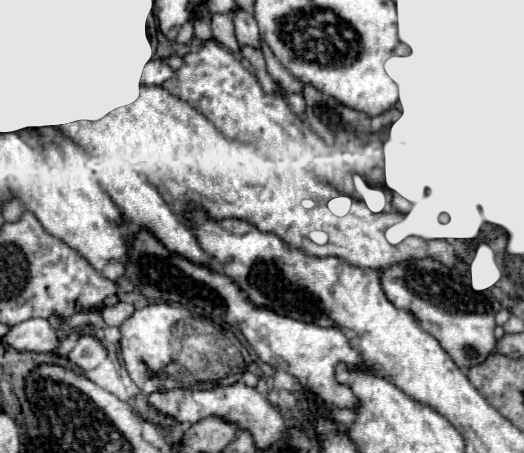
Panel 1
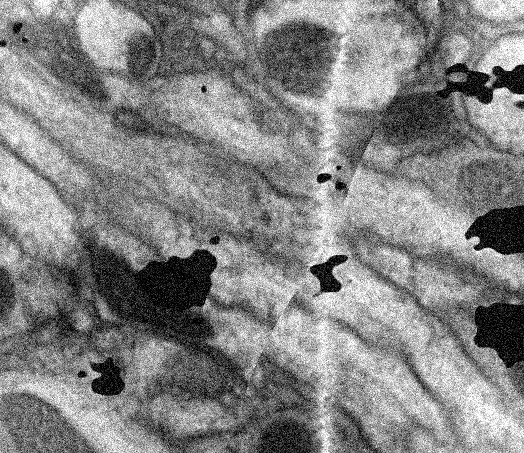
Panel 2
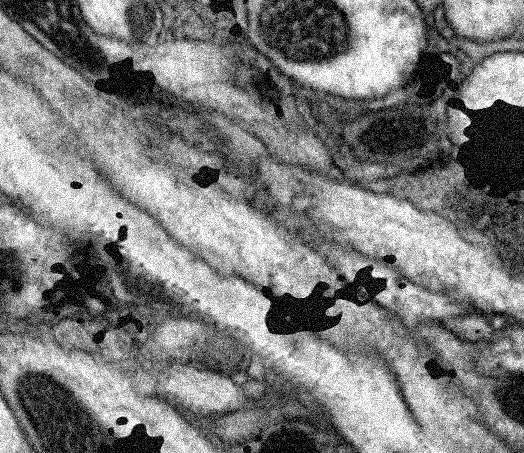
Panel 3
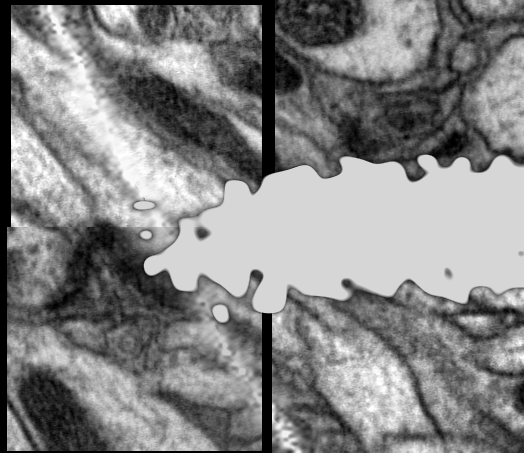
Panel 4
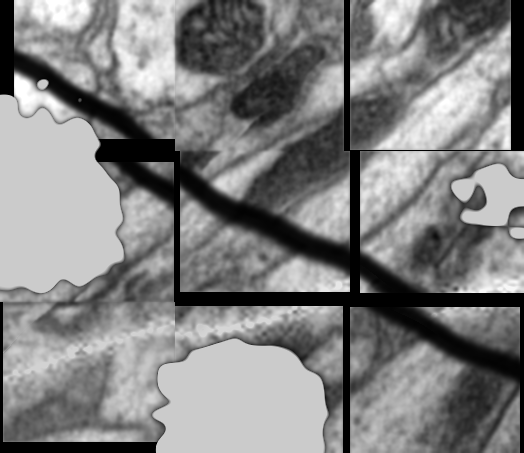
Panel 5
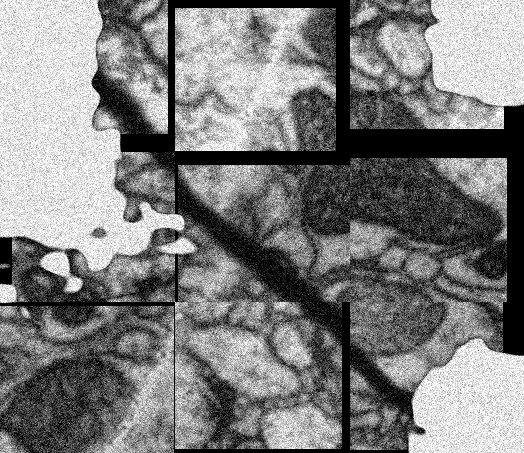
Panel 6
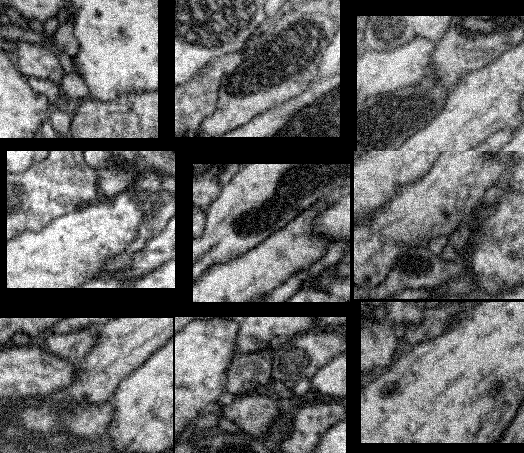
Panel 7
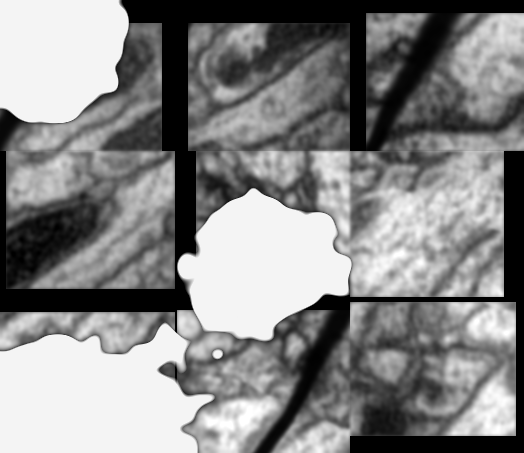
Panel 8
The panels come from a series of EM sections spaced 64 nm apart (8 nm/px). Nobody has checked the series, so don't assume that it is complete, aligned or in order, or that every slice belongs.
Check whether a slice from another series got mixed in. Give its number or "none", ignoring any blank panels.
6

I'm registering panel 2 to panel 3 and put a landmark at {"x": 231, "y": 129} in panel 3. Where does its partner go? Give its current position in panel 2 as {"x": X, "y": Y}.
{"x": 230, "y": 160}

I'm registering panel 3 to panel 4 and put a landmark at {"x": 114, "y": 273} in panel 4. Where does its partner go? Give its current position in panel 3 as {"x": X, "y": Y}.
{"x": 112, "y": 272}

